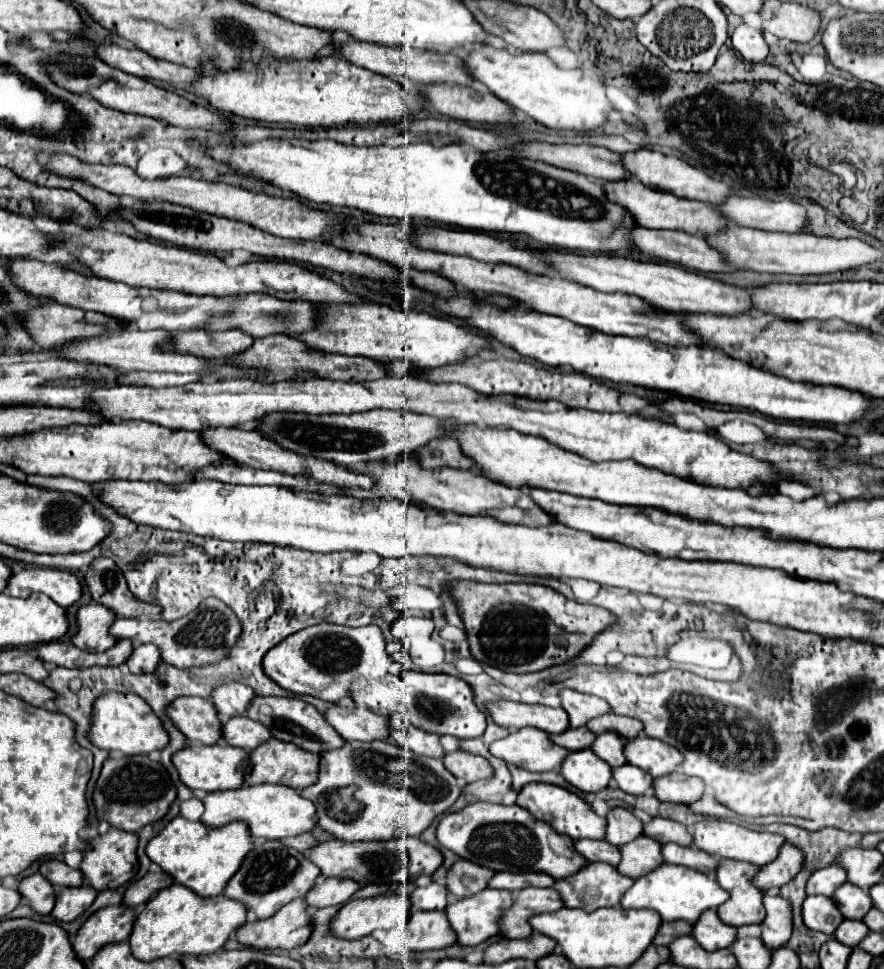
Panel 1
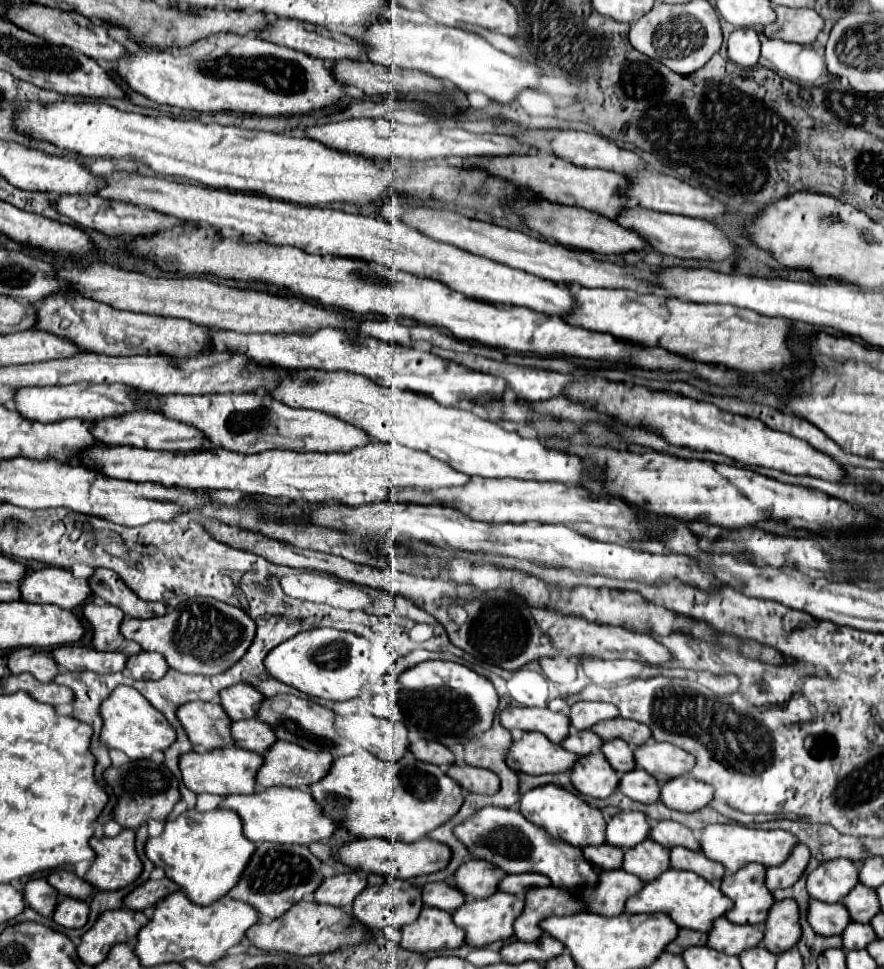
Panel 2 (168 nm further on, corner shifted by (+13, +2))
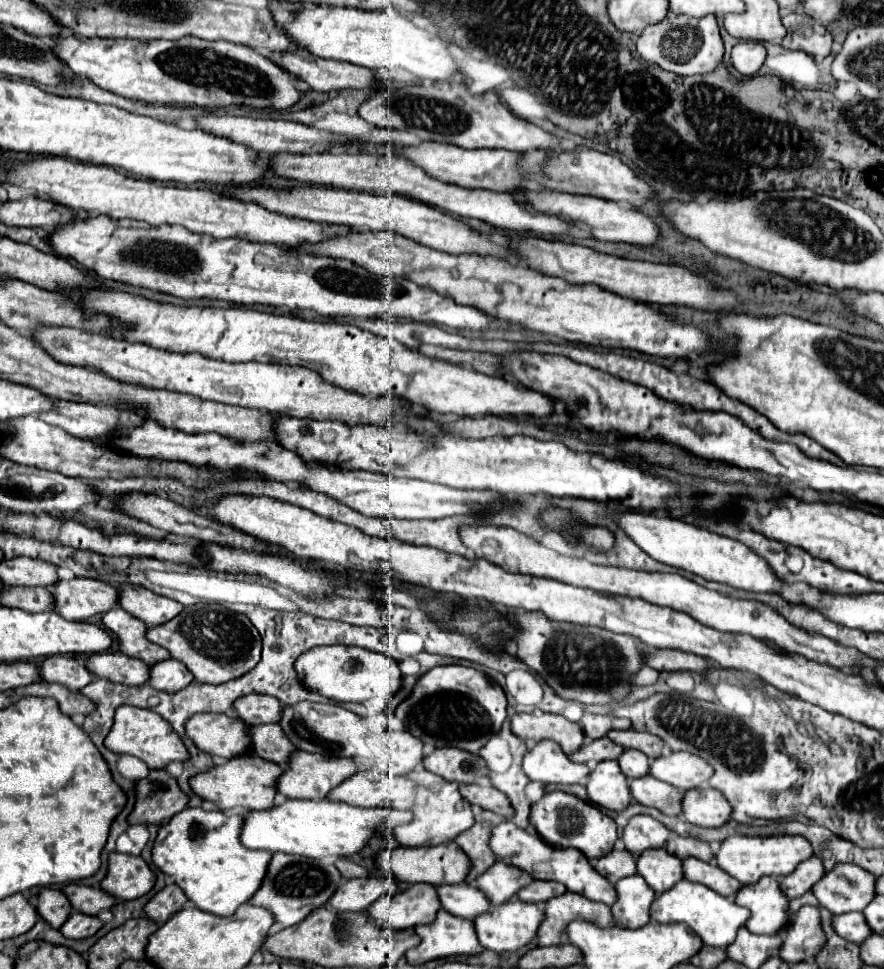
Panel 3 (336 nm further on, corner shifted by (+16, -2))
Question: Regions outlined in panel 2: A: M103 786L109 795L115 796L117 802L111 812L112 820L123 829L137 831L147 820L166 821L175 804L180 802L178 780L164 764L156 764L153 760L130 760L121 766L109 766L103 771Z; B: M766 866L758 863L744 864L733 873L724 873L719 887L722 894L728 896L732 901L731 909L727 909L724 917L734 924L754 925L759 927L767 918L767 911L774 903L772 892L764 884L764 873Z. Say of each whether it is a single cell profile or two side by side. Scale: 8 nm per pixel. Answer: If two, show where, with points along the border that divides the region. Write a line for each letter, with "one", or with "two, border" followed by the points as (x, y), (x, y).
A: one
B: one

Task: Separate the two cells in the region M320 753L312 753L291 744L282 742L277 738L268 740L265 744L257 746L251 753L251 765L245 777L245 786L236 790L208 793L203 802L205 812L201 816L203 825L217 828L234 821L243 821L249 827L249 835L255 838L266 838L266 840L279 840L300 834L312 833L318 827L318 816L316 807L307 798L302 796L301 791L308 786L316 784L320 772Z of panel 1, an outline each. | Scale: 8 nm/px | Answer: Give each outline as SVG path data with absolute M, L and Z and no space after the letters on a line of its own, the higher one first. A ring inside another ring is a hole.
M273 737L265 744L257 746L251 753L251 765L245 777L245 785L280 784L302 791L316 784L320 772L320 761L320 753L308 752L296 744L282 742Z
M259 784L242 786L236 790L208 793L201 800L205 812L201 816L203 825L217 828L234 821L243 821L249 827L249 835L266 840L279 840L300 834L312 833L318 827L316 807L301 791L280 784Z

